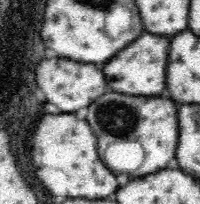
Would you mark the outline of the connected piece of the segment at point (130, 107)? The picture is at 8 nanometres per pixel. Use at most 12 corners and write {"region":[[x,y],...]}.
{"region":[[107,93],[89,105],[99,153],[137,141],[135,177],[175,161],[177,105]]}

